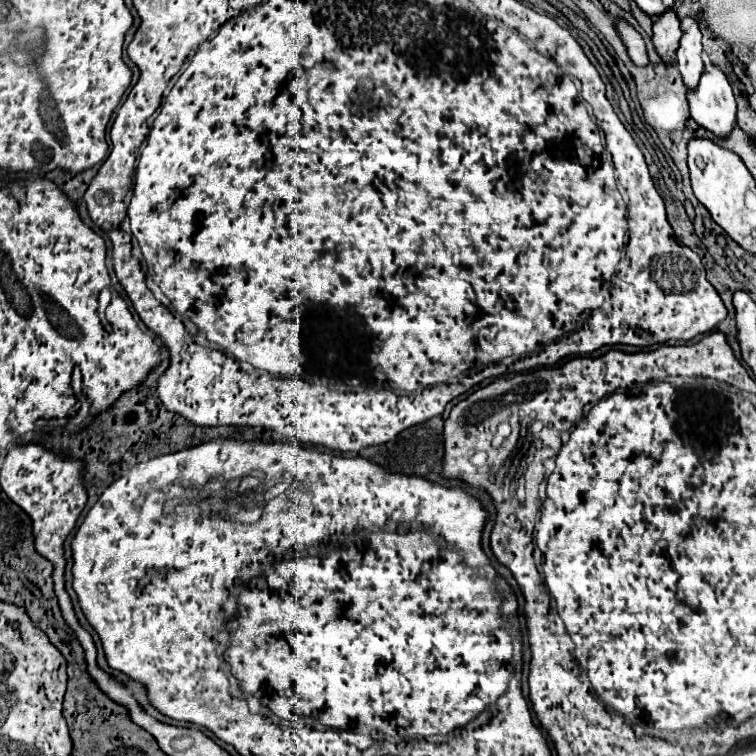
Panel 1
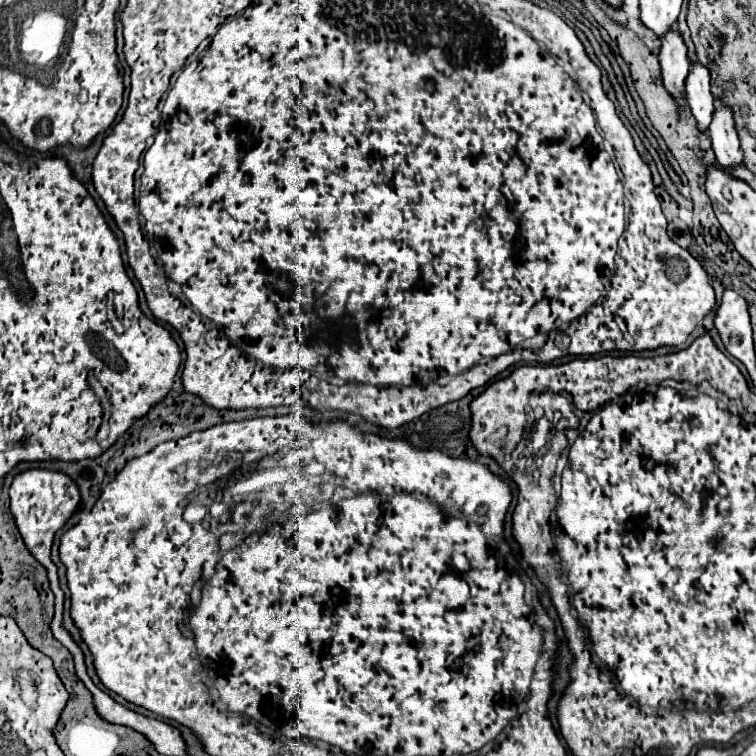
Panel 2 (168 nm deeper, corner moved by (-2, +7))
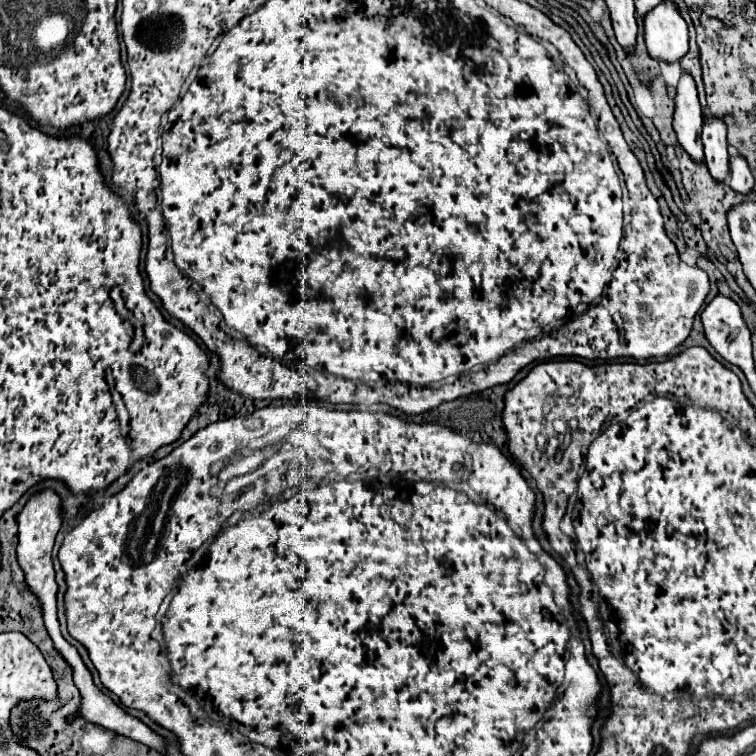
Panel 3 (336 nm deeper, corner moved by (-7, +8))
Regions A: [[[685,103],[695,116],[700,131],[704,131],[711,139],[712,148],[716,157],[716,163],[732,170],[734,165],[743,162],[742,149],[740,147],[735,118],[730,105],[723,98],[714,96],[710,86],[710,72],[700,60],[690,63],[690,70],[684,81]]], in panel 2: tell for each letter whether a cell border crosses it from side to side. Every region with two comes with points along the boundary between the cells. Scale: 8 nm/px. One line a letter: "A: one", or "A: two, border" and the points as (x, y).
A: two, border (714, 96), (713, 110), (707, 125), (708, 133)

